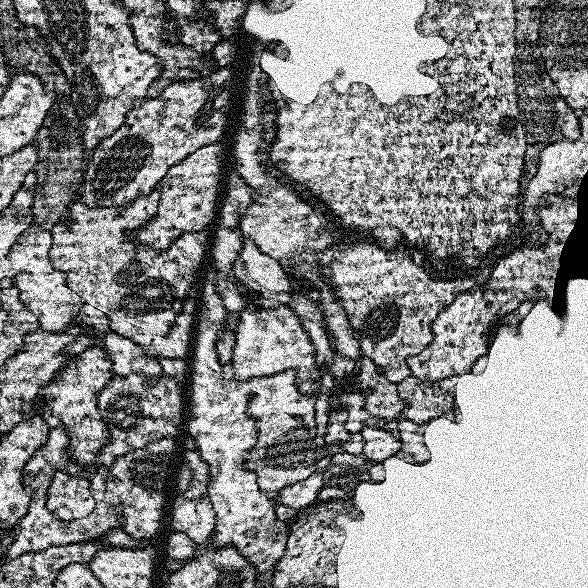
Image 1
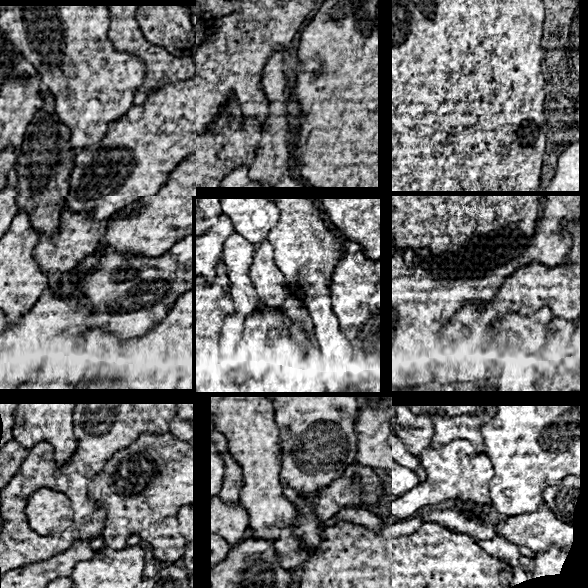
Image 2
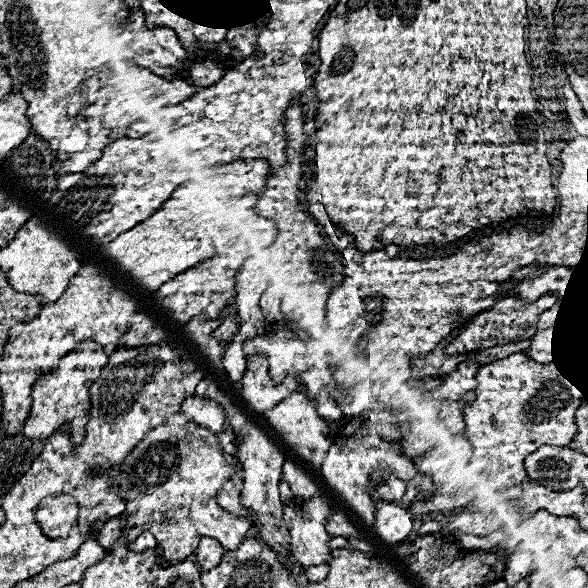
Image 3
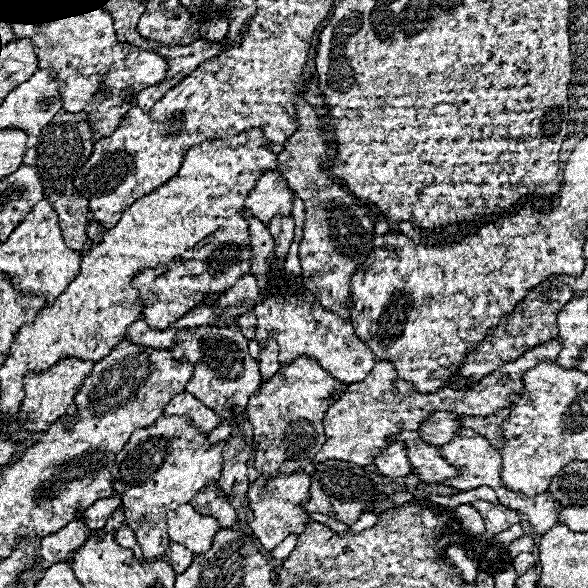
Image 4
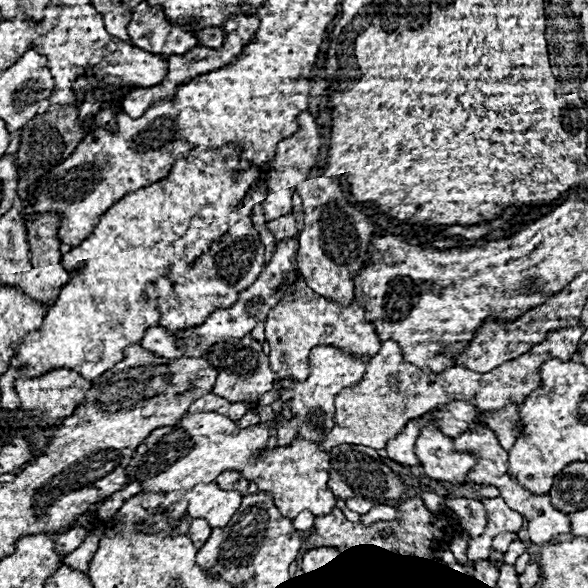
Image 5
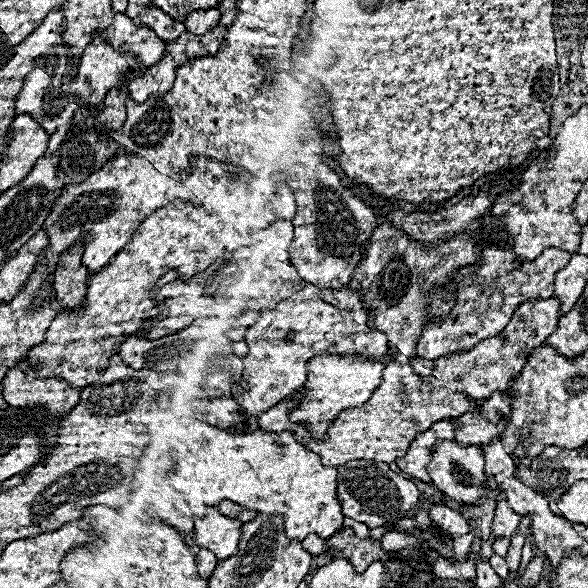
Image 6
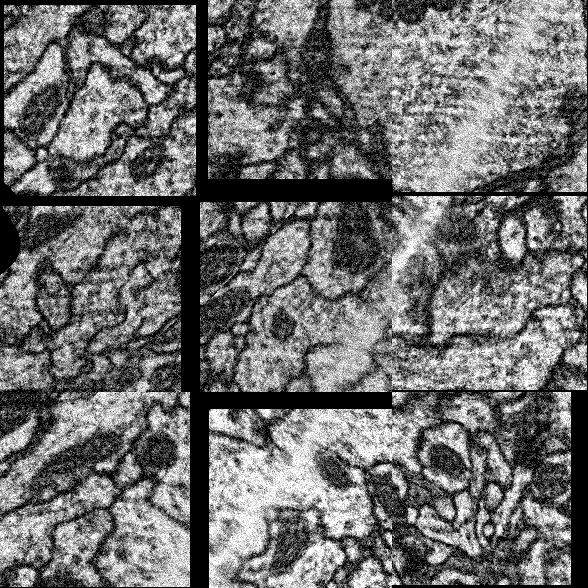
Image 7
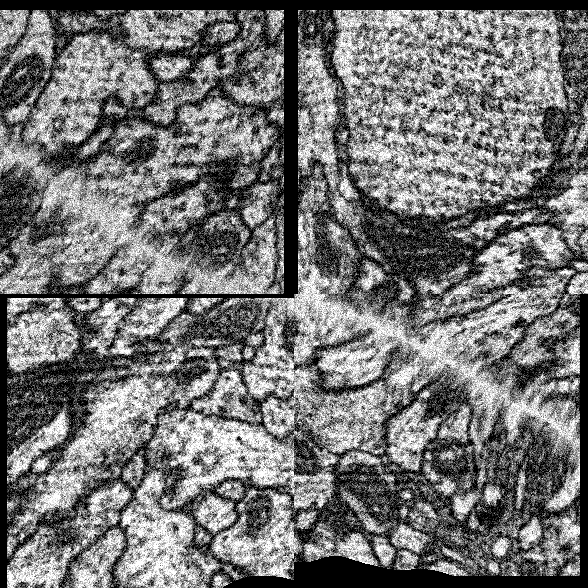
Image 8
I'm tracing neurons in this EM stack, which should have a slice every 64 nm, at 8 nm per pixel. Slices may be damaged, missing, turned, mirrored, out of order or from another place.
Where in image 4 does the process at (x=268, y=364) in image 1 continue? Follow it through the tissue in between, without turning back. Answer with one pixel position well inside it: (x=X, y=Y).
(x=269, y=363)

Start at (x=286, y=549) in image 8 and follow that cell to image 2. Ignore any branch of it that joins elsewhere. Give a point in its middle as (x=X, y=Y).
(x=250, y=582)

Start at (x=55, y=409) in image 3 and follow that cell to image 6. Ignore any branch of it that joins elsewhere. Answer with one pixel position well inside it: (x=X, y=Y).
(x=58, y=397)

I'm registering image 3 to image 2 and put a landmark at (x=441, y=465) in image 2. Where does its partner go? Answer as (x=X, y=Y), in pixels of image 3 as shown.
(x=434, y=466)

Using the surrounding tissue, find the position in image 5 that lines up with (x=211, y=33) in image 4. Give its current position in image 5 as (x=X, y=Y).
(x=205, y=43)

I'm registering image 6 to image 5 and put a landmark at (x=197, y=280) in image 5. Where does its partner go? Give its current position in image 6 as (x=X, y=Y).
(x=182, y=297)

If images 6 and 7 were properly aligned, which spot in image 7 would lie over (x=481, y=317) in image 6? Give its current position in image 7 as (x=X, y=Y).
(x=499, y=321)

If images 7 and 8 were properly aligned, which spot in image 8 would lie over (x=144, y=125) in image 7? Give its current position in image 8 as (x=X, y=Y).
(x=143, y=104)

